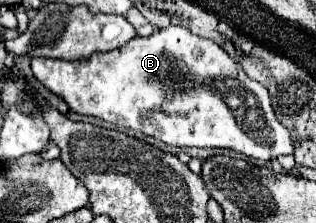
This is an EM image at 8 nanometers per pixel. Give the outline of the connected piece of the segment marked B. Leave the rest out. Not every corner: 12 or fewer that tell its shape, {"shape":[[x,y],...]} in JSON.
{"shape":[[185,26],[33,58],[73,112],[169,146],[295,152],[267,88]]}

